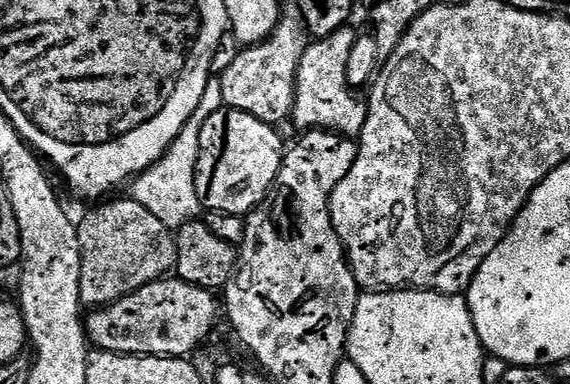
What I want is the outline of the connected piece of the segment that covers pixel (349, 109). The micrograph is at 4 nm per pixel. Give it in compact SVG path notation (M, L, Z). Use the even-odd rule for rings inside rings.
M343 28L327 38L319 38L311 41L307 45L304 56L300 60L300 68L296 78L296 96L294 97L294 107L290 113L289 121L294 122L298 132L308 130L332 130L344 138L355 140L362 137L362 129L366 123L366 112L368 102L365 97L357 98L354 90L350 87L350 82L346 79L349 72L350 57L354 54L354 34L350 28Z

